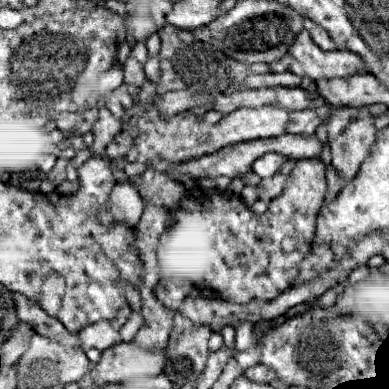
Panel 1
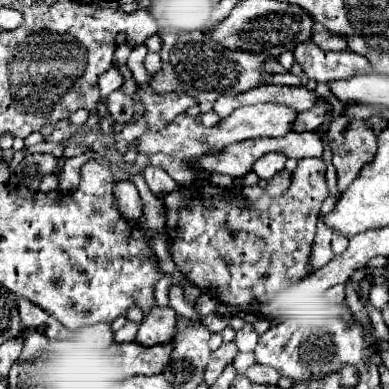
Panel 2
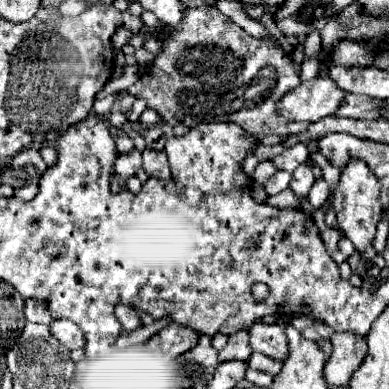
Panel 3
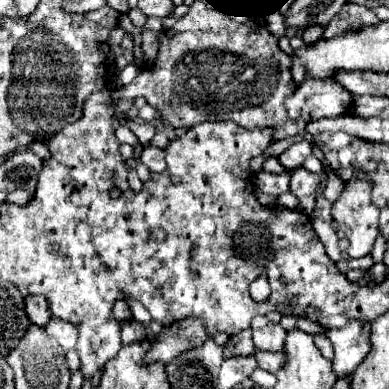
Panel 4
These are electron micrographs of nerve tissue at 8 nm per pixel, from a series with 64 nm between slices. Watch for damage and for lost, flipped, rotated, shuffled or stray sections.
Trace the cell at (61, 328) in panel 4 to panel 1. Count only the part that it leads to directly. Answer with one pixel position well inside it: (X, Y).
(104, 335)

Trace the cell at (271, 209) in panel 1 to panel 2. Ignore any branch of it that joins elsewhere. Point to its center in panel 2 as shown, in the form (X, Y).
(217, 238)

